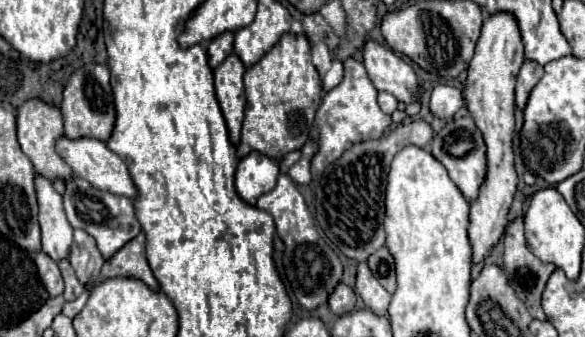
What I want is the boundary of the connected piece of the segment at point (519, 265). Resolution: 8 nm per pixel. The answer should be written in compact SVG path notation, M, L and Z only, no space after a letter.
M522 215L516 217L508 229L506 229L506 237L504 237L504 263L502 263L502 271L504 275L508 277L512 289L516 291L516 295L526 303L530 315L534 319L546 319L544 311L542 311L542 305L540 305L540 297L542 297L542 291L546 287L546 281L548 277L552 275L552 271L556 269L554 263L544 263L540 261L528 247L526 239L524 239L524 219Z

